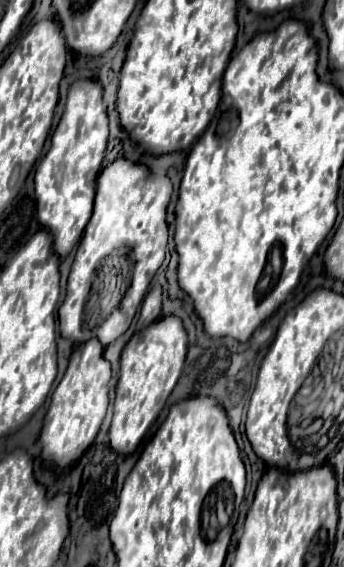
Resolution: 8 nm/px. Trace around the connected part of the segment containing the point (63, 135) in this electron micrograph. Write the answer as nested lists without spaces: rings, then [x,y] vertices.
[[[75,81],[67,95],[65,113],[53,133],[51,149],[35,171],[37,217],[39,223],[53,235],[53,249],[59,257],[67,257],[71,253],[91,219],[95,185],[105,157],[107,137],[109,119],[101,85],[97,81]]]

